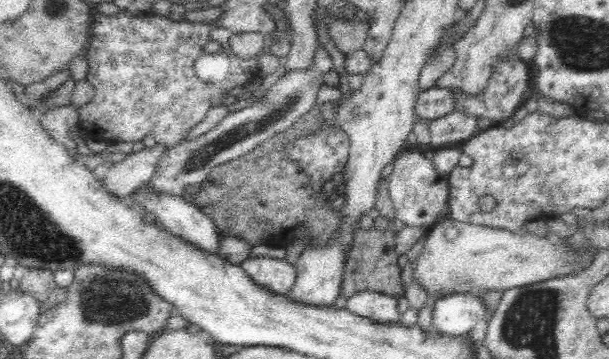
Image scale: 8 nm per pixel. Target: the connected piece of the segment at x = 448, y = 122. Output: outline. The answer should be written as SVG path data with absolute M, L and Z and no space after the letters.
M454 110L444 117L430 120L429 132L432 147L458 146L470 139L479 131L476 127L476 119L476 116L468 116Z

